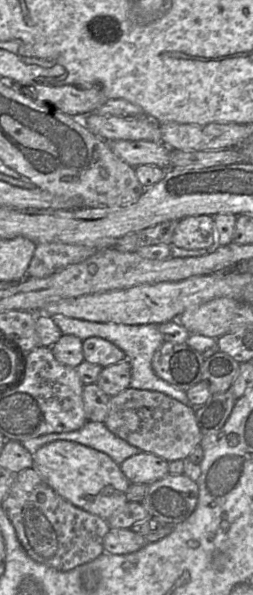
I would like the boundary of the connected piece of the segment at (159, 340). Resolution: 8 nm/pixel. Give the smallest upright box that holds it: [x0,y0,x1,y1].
[51,314,197,410]

